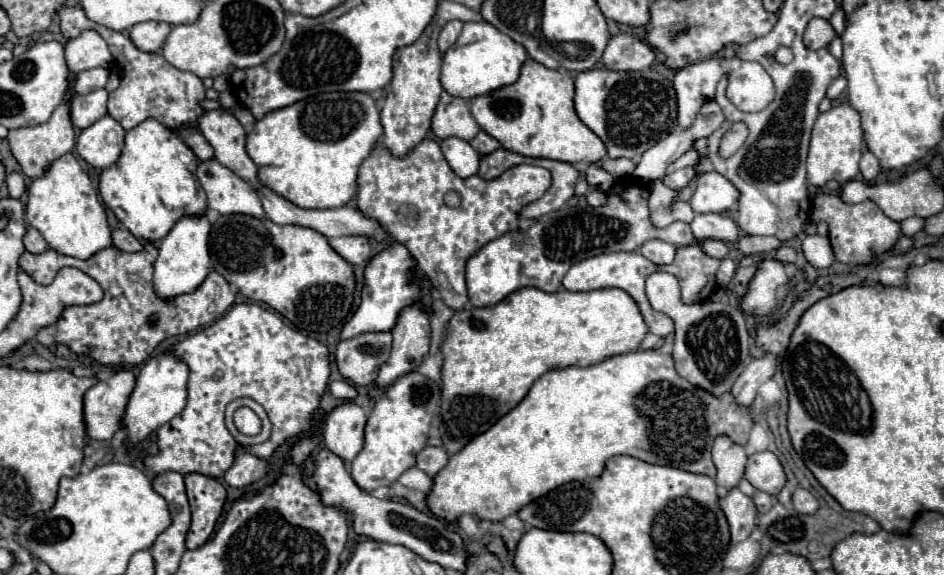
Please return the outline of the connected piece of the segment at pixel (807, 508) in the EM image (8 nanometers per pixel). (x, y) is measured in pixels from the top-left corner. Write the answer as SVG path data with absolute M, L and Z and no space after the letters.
M798 487L798 489L792 493L792 507L794 507L798 513L808 513L808 515L812 515L812 513L816 513L816 509L818 509L818 501L816 501L816 497L814 497L810 491Z

